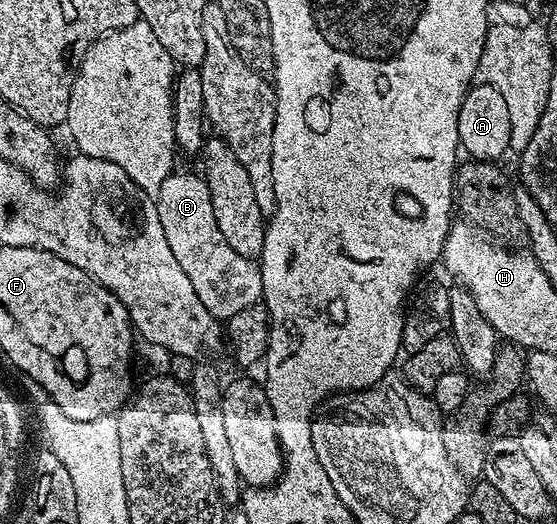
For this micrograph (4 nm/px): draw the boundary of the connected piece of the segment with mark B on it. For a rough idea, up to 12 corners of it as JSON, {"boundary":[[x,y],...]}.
{"boundary":[[199,173],[154,201],[198,300],[226,320],[261,301],[259,265],[226,244]]}

